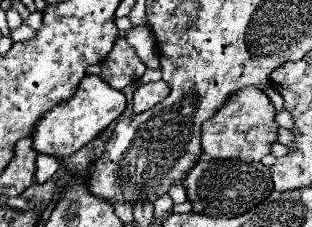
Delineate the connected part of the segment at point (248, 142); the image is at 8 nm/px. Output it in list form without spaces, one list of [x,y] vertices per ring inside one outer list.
[[[246,86],[244,90],[238,90],[228,102],[202,126],[202,150],[210,158],[252,158],[262,160],[266,154],[270,154],[270,144],[276,142],[276,120],[274,120],[274,106],[270,104],[268,96],[254,88]]]

